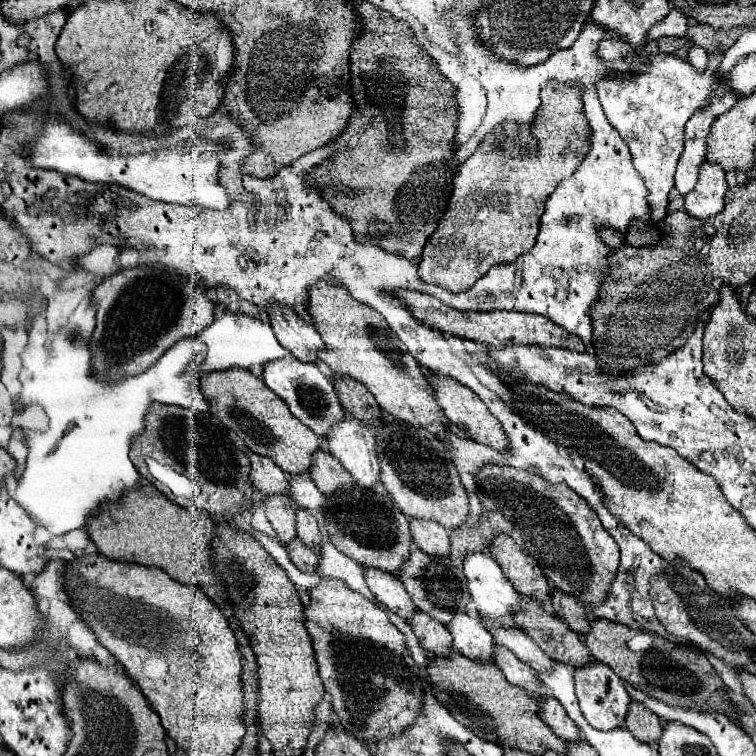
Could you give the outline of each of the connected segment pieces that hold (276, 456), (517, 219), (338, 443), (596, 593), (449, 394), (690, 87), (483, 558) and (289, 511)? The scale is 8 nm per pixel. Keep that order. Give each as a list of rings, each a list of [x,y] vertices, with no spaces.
[[[234,368],[206,374],[202,376],[202,394],[210,406],[210,414],[234,430],[252,452],[272,458],[288,474],[300,474],[312,466],[312,454],[320,448],[318,436],[292,416],[288,406],[252,372]]]
[[[548,82],[548,86],[542,86],[540,98],[542,104],[538,108],[538,118],[534,118],[534,126],[530,130],[538,142],[538,154],[522,154],[522,150],[510,150],[510,146],[482,142],[476,152],[458,168],[448,210],[444,212],[436,232],[428,238],[420,258],[418,274],[426,282],[430,278],[430,282],[438,282],[448,286],[452,292],[460,292],[470,288],[492,266],[500,262],[512,262],[534,246],[546,198],[556,190],[560,180],[578,170],[586,150],[590,150],[590,142],[586,142],[586,138],[590,138],[590,126],[586,126],[586,116],[582,114],[582,90],[578,90],[578,86],[558,86],[558,82]]]
[[[346,416],[326,434],[326,448],[354,476],[362,488],[372,488],[380,478],[374,434],[358,418]]]
[[[484,464],[476,474],[476,488],[490,510],[502,512],[514,524],[526,550],[556,588],[568,592],[582,604],[598,604],[606,596],[620,564],[620,552],[588,502],[578,498],[570,486],[554,486],[546,478],[538,478],[534,470]]]
[[[430,372],[430,388],[434,392],[434,398],[438,402],[438,406],[442,408],[444,416],[458,426],[462,432],[466,432],[470,438],[474,438],[476,442],[488,444],[496,450],[504,450],[508,446],[506,434],[502,432],[500,422],[490,414],[490,410],[484,406],[484,402],[478,398],[478,394],[474,394],[470,388],[462,386],[460,382],[454,382],[454,378],[446,378],[444,374],[434,374]]]
[[[648,56],[646,68],[636,72],[634,76],[612,76],[596,82],[600,104],[608,122],[618,130],[620,138],[628,144],[632,152],[632,164],[642,174],[648,190],[648,202],[652,208],[652,220],[660,222],[666,216],[668,192],[674,186],[674,170],[676,162],[684,148],[684,124],[690,120],[694,110],[709,105],[716,91],[716,72],[698,72],[688,60],[680,60],[678,56]]]
[[[470,552],[466,554],[466,558],[462,560],[462,568],[464,568],[464,576],[468,580],[468,590],[474,602],[474,608],[492,620],[500,620],[504,626],[516,626],[512,622],[510,612],[518,608],[520,604],[520,594],[514,590],[514,586],[510,584],[510,580],[502,574],[500,566],[496,564],[496,560],[484,552]]]
[[[270,494],[264,498],[266,516],[274,530],[278,532],[278,540],[286,544],[296,536],[296,520],[294,520],[294,506],[290,498],[284,494]]]

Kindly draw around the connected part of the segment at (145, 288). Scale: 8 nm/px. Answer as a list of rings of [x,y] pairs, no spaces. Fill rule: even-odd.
[[[136,266],[122,268],[116,274],[104,278],[94,290],[94,300],[98,304],[96,312],[96,330],[90,342],[94,352],[92,368],[102,380],[114,380],[120,376],[130,376],[152,366],[170,346],[174,346],[182,338],[196,336],[204,330],[204,326],[214,320],[214,302],[208,298],[208,288],[202,284],[194,284],[190,276],[170,274],[168,270],[158,270],[158,266]]]

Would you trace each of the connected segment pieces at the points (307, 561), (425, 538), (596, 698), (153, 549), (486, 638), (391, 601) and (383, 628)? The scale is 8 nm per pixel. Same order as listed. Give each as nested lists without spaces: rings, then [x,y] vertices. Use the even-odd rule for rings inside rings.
[[[294,538],[294,542],[290,542],[290,546],[286,546],[290,560],[304,572],[312,572],[318,564],[318,552],[310,550],[310,546],[306,546],[300,538]]]
[[[412,518],[410,520],[410,534],[414,544],[424,550],[426,554],[448,556],[450,554],[450,540],[448,530],[444,526],[436,526],[434,522]]]
[[[590,660],[584,666],[574,668],[574,684],[576,684],[576,696],[580,710],[584,718],[590,722],[590,726],[598,730],[612,730],[624,722],[624,716],[628,712],[630,696],[622,684],[622,680],[602,662]]]
[[[152,484],[126,490],[118,502],[104,502],[100,512],[86,522],[86,530],[102,556],[156,566],[170,578],[182,582],[198,576],[198,586],[202,586],[210,598],[226,598],[222,584],[210,568],[210,540],[214,536],[212,516],[204,510],[186,510],[170,502]]]
[[[458,612],[448,624],[448,630],[452,634],[454,648],[460,654],[470,660],[492,660],[494,638],[478,618],[468,616],[466,612]]]
[[[364,566],[364,574],[366,574],[366,584],[370,592],[376,596],[380,604],[384,604],[388,610],[392,610],[404,620],[412,616],[416,606],[410,600],[408,592],[404,590],[402,582],[394,574],[386,574],[382,570],[374,570],[368,566]]]
[[[320,578],[320,584],[314,586],[308,596],[310,604],[304,608],[304,624],[312,636],[312,648],[320,678],[326,692],[332,696],[336,722],[364,742],[388,738],[390,734],[398,734],[408,728],[420,710],[426,680],[416,672],[414,660],[406,650],[404,634],[396,630],[380,606],[368,598],[362,598],[362,594],[350,590],[344,582],[338,582],[338,578]]]

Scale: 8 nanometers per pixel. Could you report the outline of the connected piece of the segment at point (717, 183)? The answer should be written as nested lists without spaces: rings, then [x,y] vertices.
[[[702,162],[698,172],[698,186],[684,198],[686,212],[696,218],[710,218],[716,216],[724,208],[724,192],[726,192],[726,178],[720,166],[712,162]]]

